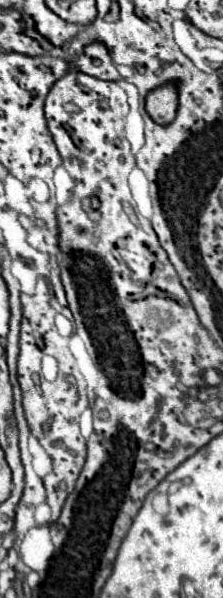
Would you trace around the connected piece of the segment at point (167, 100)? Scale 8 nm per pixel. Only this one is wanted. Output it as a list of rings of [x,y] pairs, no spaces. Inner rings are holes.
[[[167,82],[155,90],[151,90],[145,98],[145,108],[147,114],[157,122],[157,124],[169,124],[175,118],[177,112],[177,102],[179,102],[179,90],[177,82]]]

